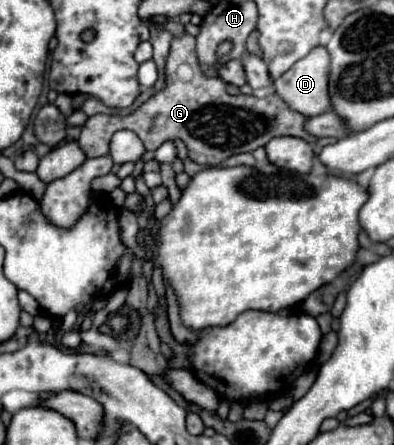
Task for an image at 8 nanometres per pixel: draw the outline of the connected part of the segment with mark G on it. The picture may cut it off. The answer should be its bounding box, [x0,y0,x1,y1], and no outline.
[77,20,317,166]

